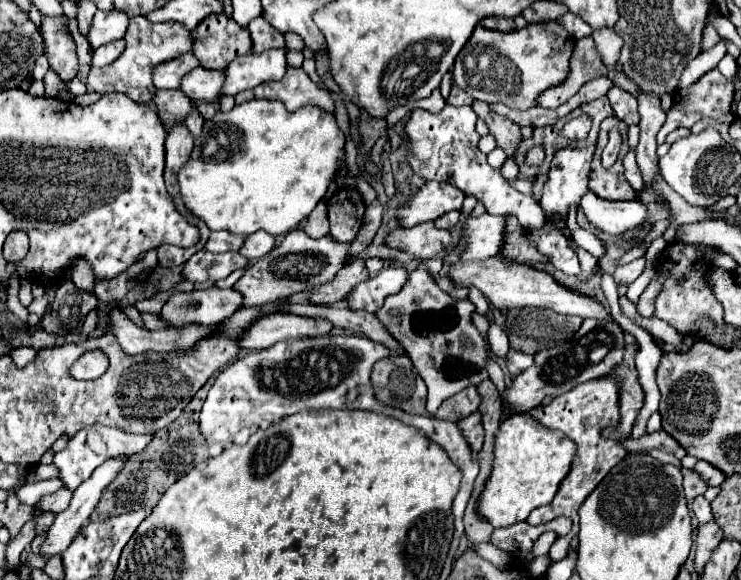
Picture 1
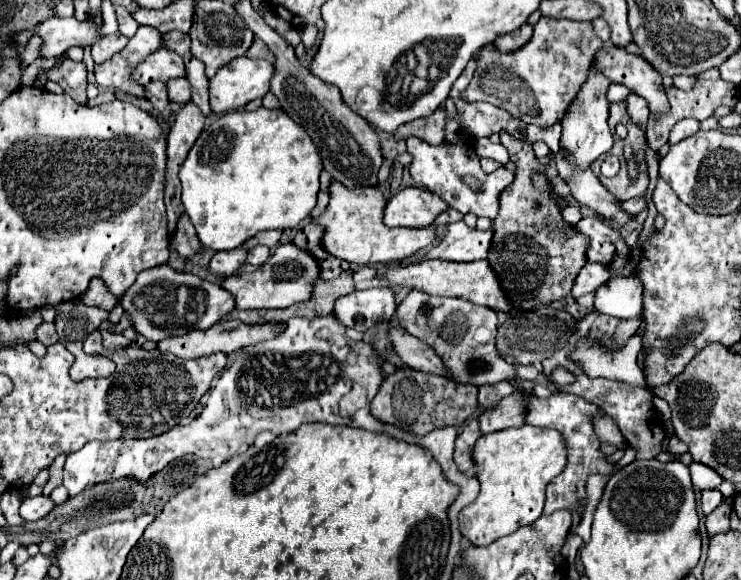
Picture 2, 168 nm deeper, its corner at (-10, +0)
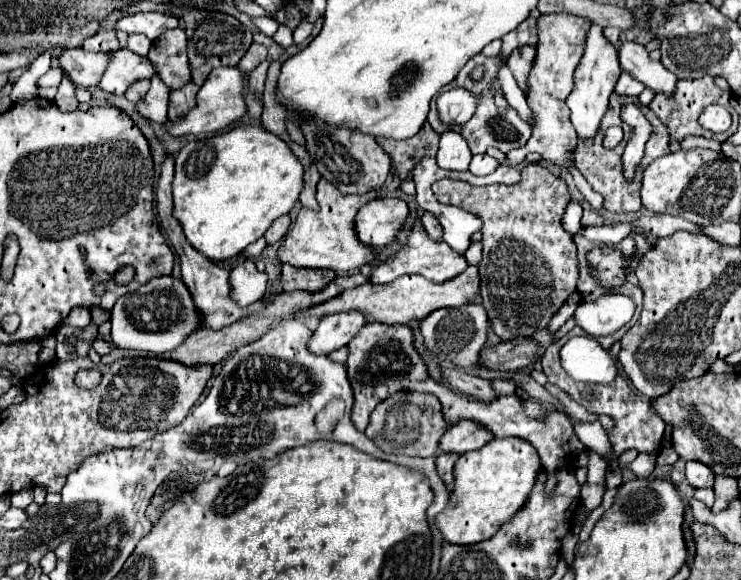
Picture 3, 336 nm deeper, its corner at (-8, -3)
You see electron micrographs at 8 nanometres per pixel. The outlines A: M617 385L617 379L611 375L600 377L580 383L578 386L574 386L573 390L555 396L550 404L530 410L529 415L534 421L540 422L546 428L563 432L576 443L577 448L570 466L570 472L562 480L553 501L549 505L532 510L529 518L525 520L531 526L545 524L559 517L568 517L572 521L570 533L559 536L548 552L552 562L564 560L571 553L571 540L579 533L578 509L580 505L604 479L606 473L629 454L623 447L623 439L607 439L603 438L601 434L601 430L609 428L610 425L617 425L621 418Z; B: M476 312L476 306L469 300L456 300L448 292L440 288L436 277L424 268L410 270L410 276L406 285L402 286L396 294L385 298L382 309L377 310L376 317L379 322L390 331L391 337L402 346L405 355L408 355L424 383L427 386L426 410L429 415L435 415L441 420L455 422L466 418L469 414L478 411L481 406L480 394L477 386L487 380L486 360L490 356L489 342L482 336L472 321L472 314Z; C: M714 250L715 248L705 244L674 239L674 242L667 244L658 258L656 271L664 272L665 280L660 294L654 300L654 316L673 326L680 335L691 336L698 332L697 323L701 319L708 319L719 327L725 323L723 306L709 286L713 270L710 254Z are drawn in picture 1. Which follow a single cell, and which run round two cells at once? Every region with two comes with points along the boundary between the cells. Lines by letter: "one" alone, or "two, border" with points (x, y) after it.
A: one
B: two, border (476, 387), (470, 385), (454, 393), (437, 408), (435, 414)
C: one

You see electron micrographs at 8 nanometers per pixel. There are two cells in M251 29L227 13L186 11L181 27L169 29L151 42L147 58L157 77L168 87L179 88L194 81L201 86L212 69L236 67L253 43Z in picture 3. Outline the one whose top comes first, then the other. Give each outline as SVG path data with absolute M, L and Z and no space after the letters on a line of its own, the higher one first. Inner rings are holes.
M186 11L181 22L187 36L187 56L190 74L194 84L201 86L212 69L229 66L236 67L253 43L251 29L227 13Z
M182 26L169 29L154 39L147 58L157 77L168 87L179 88L192 80L187 56L187 36Z

